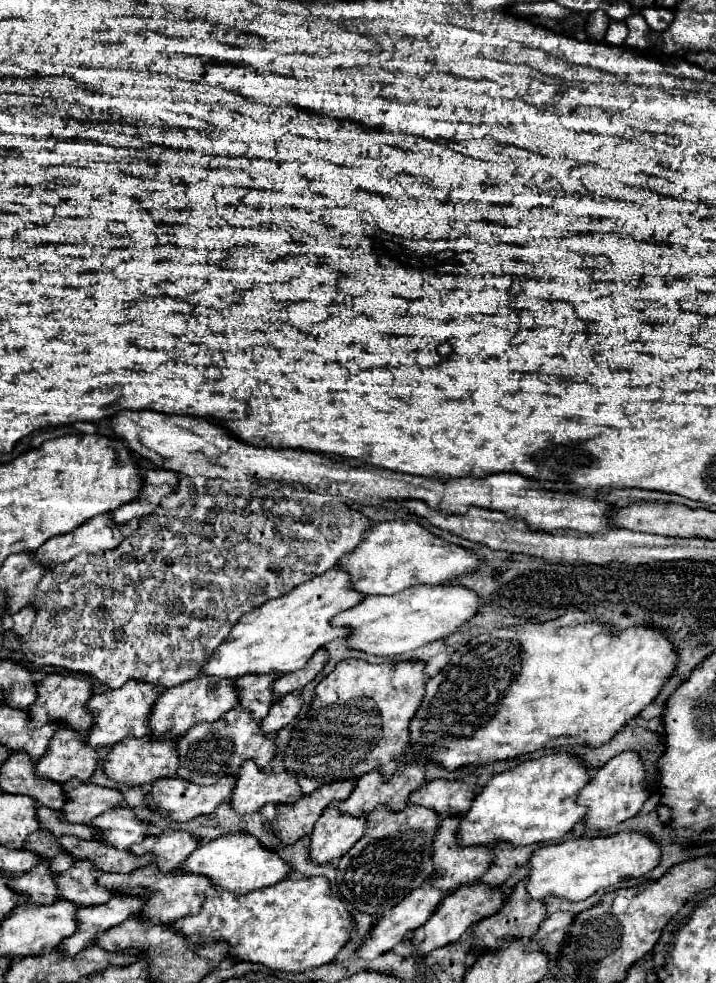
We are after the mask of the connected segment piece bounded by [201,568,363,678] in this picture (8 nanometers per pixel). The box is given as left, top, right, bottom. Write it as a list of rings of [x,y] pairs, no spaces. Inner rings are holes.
[[[331,568],[325,574],[299,584],[289,594],[245,614],[201,672],[219,678],[239,678],[243,674],[289,674],[301,670],[309,662],[309,658],[327,642],[349,634],[347,626],[331,626],[331,618],[363,600],[363,594],[355,592],[355,588],[349,586],[349,576],[351,574],[347,574],[347,570],[343,568]]]

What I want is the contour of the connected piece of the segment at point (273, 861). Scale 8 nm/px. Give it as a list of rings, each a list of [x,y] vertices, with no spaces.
[[[229,832],[219,836],[217,840],[199,846],[179,870],[205,874],[223,890],[235,894],[247,894],[251,890],[259,890],[265,886],[273,886],[275,882],[281,882],[293,872],[293,866],[285,858],[281,858],[275,850],[265,848],[255,836],[247,832]]]

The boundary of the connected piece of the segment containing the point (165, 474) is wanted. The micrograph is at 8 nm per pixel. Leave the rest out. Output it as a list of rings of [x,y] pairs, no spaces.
[[[155,468],[155,470],[147,470],[143,474],[145,484],[149,486],[161,486],[161,484],[169,484],[173,490],[175,486],[179,486],[179,474],[173,470],[163,470],[163,468]]]

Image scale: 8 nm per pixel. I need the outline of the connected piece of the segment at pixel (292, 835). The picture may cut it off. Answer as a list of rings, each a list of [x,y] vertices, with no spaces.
[[[357,778],[347,780],[347,782],[323,784],[315,792],[303,796],[301,800],[287,804],[287,806],[279,806],[275,824],[279,826],[281,842],[295,844],[299,838],[311,834],[315,822],[321,818],[327,804],[335,802],[335,800],[341,802],[341,800],[349,798],[351,790],[355,790],[355,782],[357,782]]]

